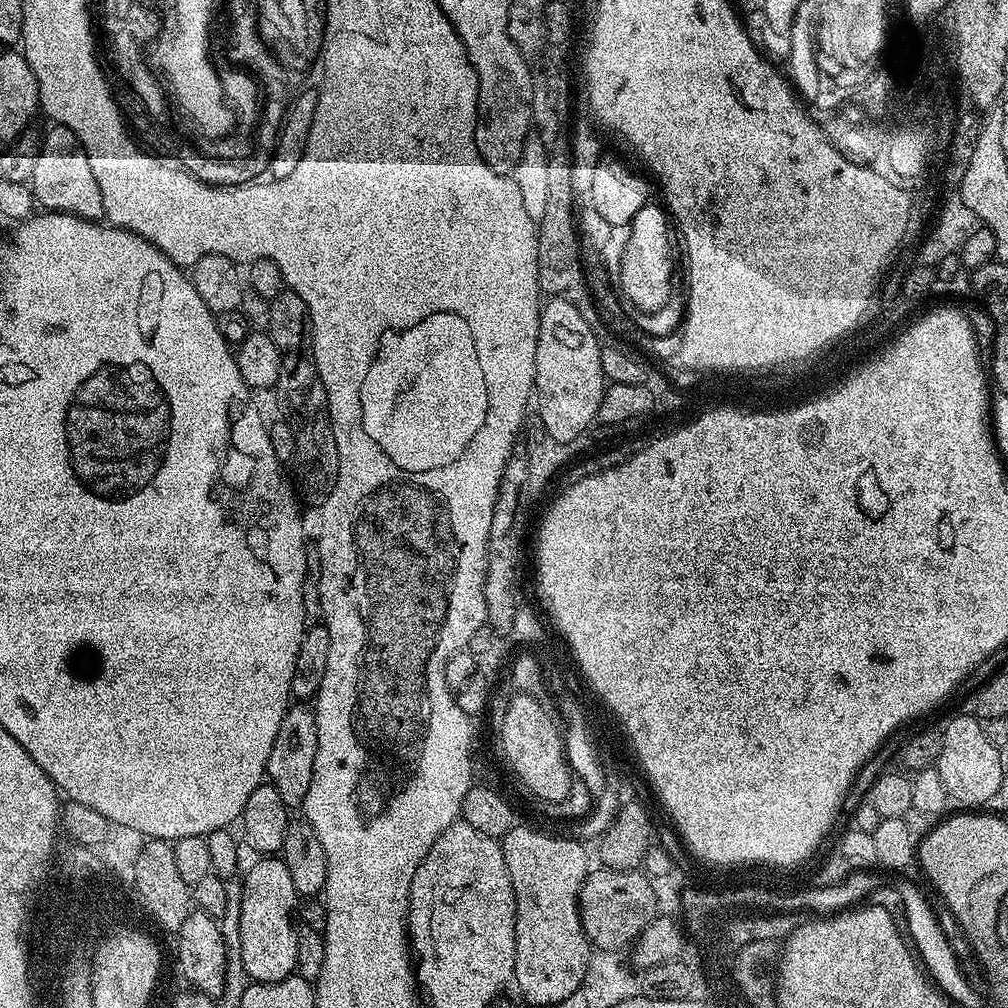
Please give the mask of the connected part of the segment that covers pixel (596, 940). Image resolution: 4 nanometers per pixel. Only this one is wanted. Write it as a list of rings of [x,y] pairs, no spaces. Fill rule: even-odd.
[[[611,870],[589,871],[588,877],[580,891],[580,921],[584,927],[584,933],[588,935],[588,943],[593,949],[601,952],[619,953],[620,948],[627,949],[642,933],[643,915],[645,913],[645,886],[641,879],[643,871],[614,872]]]

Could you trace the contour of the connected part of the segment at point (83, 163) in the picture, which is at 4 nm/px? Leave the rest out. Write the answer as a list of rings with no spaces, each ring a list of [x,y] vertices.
[[[57,123],[51,127],[48,133],[43,133],[38,163],[34,165],[30,181],[35,203],[50,212],[69,212],[71,216],[80,216],[84,220],[99,221],[104,216],[102,189],[98,187],[98,178],[90,171],[90,158],[86,158],[70,129]]]

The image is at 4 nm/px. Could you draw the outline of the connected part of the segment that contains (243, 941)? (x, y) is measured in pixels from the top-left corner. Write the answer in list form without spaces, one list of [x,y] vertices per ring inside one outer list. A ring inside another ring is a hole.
[[[282,859],[257,860],[240,892],[240,964],[249,981],[273,984],[296,972],[298,895]]]

